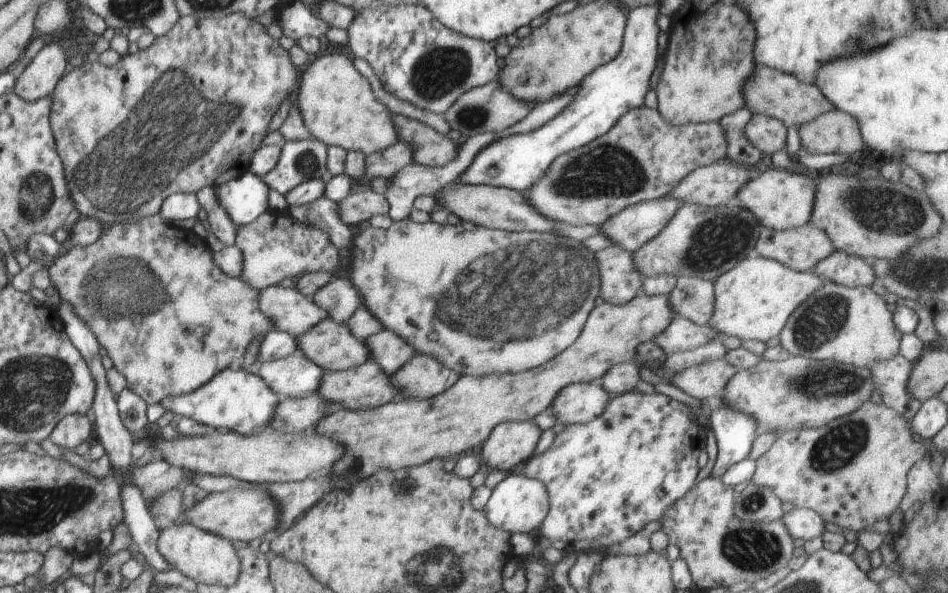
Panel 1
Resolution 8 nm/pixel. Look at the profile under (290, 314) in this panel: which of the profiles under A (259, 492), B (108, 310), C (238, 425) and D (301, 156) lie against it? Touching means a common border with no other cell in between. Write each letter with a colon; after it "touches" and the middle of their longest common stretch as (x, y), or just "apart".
A: apart
B: touches (263, 313)
C: apart
D: apart

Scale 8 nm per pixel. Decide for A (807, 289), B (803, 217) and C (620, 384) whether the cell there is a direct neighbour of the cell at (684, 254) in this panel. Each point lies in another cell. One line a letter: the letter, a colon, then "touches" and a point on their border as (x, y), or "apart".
A: touches (736, 265)
B: touches (750, 211)
C: apart

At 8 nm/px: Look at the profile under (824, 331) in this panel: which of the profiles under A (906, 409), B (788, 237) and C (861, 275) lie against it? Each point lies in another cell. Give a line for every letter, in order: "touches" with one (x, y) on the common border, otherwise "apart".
A: touches (884, 359)
B: apart
C: touches (846, 285)

